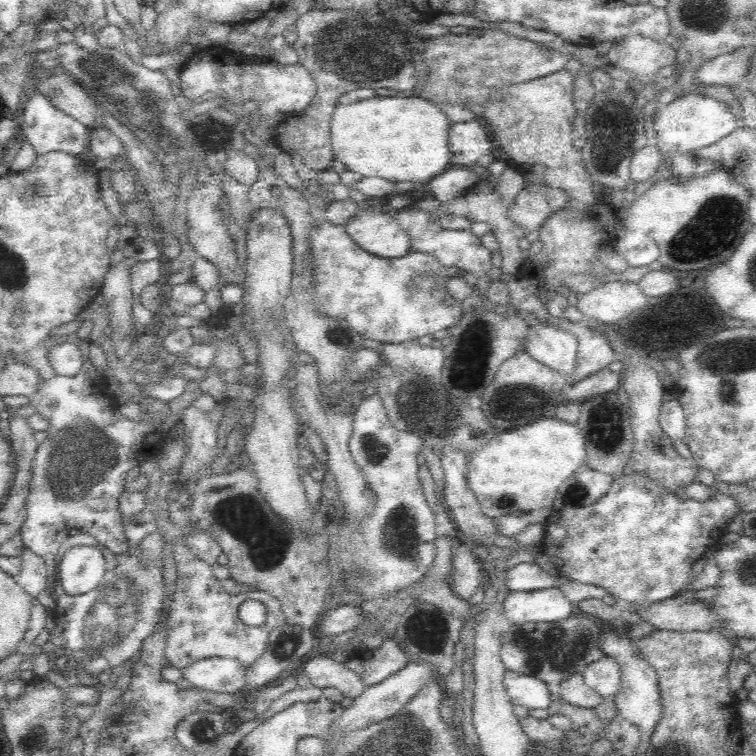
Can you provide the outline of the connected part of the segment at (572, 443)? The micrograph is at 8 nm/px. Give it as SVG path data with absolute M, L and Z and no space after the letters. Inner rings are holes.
M540 418L528 426L520 426L516 430L494 436L486 446L470 454L466 480L480 503L481 511L492 520L505 514L518 516L530 510L546 508L546 506L552 506L558 486L585 464L587 453L584 444L584 438L578 426L562 422L558 418Z

